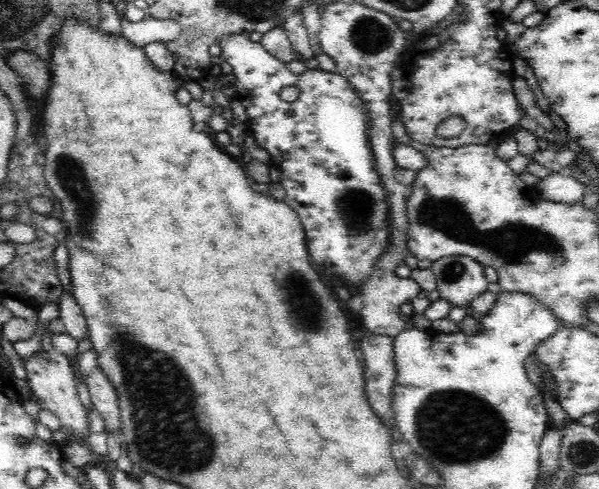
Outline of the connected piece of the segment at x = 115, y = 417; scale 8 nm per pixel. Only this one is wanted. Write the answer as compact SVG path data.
M96 366L88 375L86 383L92 404L106 421L104 431L109 435L109 432L121 428L120 405L118 404L116 390L110 384L108 375L99 366Z

